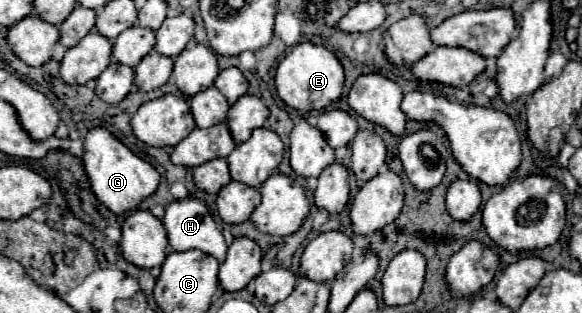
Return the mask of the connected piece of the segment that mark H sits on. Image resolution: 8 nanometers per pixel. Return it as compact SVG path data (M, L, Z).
M186 196L184 200L174 200L172 204L168 204L166 208L166 214L162 218L164 226L166 226L166 232L168 232L168 240L170 240L170 246L178 252L182 250L202 250L210 256L214 256L218 262L222 262L226 258L226 240L222 236L222 232L218 230L214 218L210 216L208 212L208 206L202 198L194 198L194 196Z

